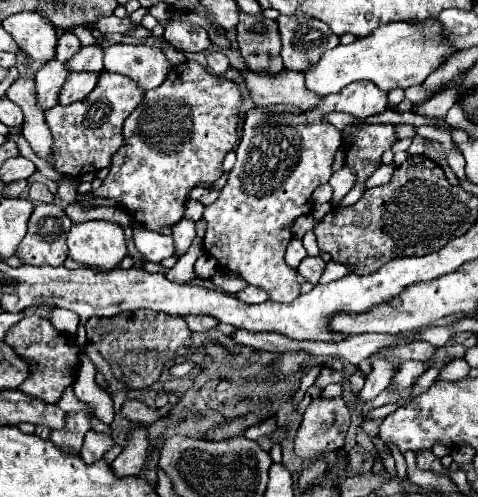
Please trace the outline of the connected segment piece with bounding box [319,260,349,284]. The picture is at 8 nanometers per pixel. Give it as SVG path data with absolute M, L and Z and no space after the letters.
M327 262L327 266L325 266L325 270L323 270L323 274L321 274L321 280L319 280L319 284L325 284L325 282L331 282L331 280L337 280L337 278L341 278L341 276L345 276L345 274L349 274L349 268L345 268L343 264L337 264L337 262Z

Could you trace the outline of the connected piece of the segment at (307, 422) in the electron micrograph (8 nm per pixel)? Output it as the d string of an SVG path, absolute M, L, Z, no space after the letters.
M343 398L313 400L295 436L295 454L301 458L317 458L323 452L343 448L345 434L351 424L351 414Z

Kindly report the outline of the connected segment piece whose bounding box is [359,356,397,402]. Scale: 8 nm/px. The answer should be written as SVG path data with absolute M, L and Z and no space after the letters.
M387 356L375 358L373 370L371 370L371 374L367 376L367 382L365 382L365 386L363 386L361 394L359 394L361 402L369 402L369 400L373 400L379 392L383 392L383 390L389 386L389 382L391 382L391 378L395 376L395 372L397 372L397 366L395 366Z

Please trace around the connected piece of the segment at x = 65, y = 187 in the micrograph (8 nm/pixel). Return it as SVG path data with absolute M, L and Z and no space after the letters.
M65 178L65 180L61 180L59 182L59 198L61 200L65 200L65 202L69 202L69 204L73 204L75 202L75 194L77 194L77 188L69 182L69 178Z

